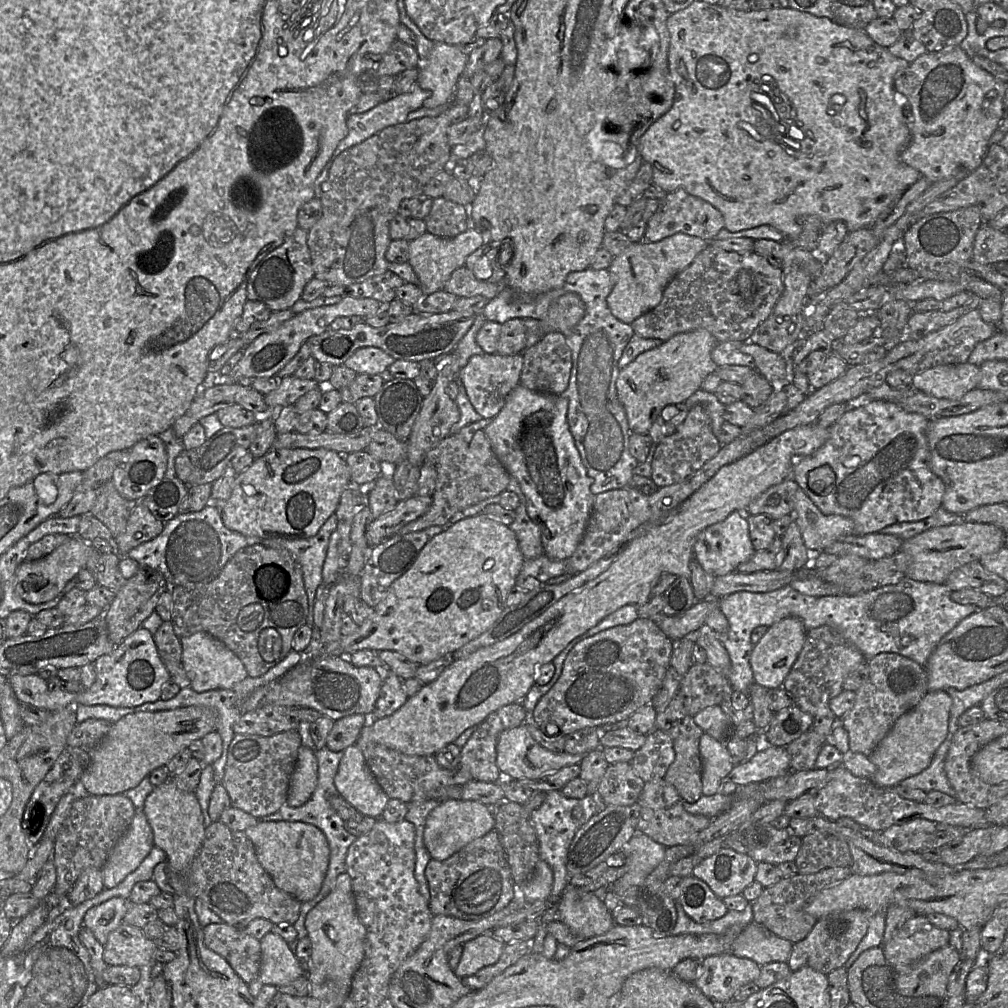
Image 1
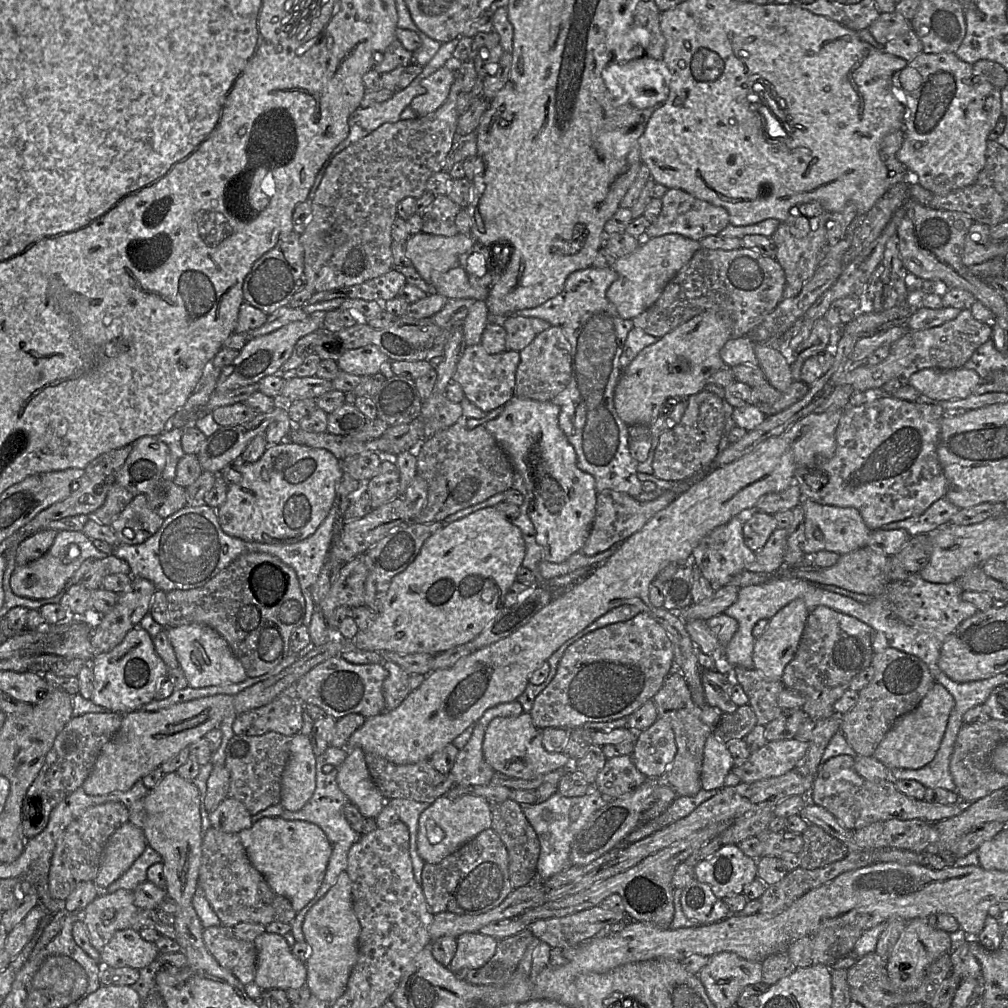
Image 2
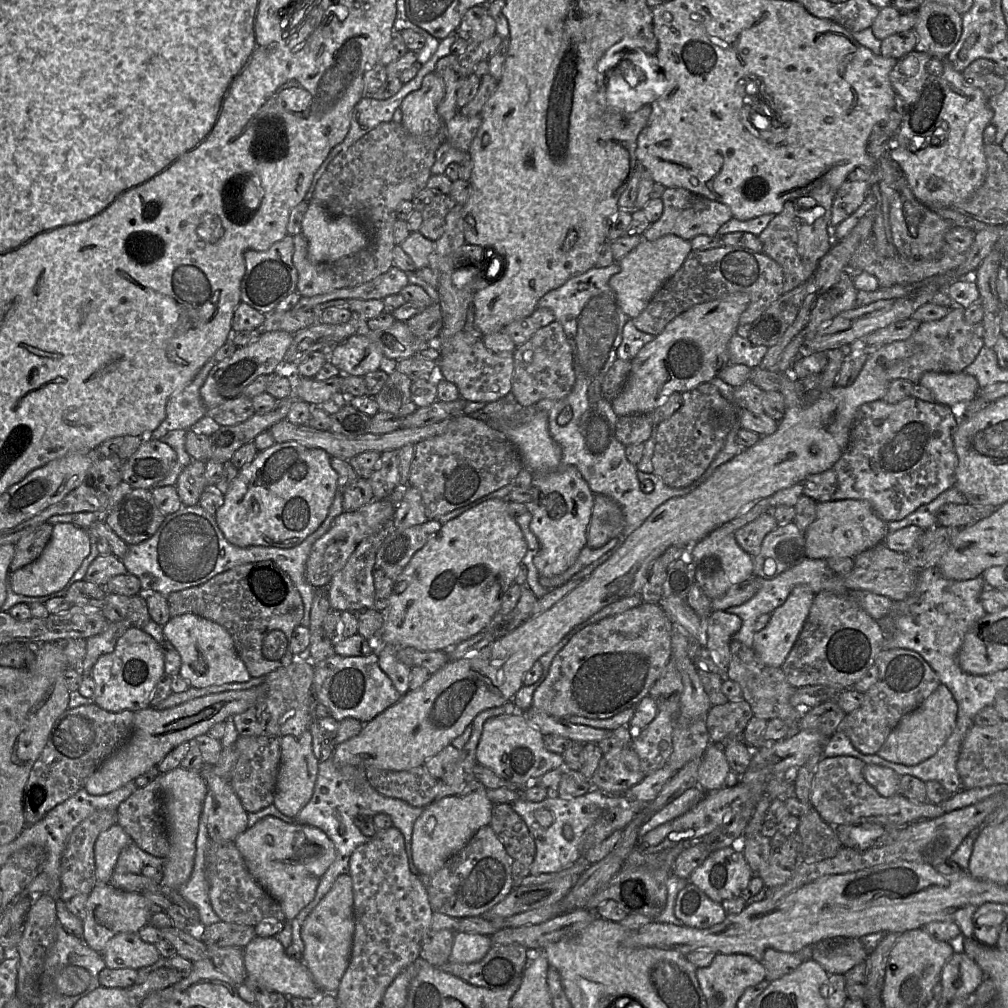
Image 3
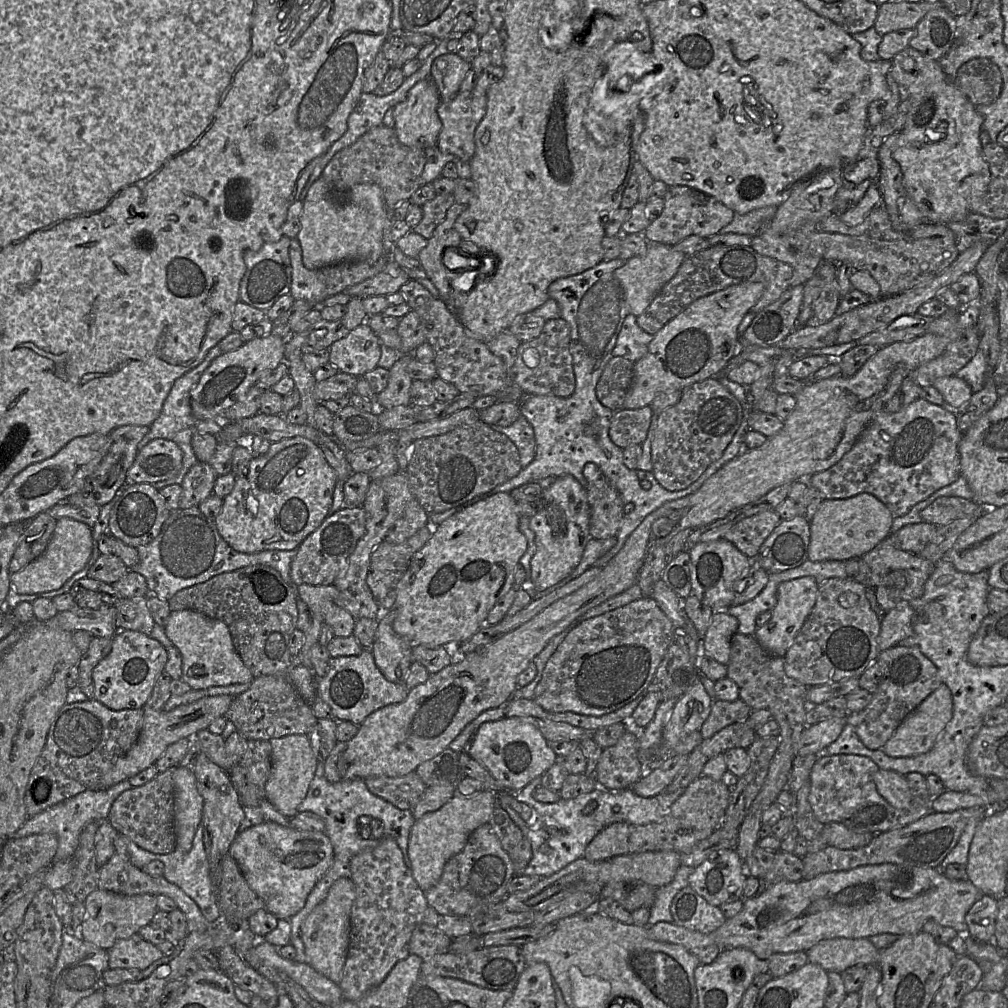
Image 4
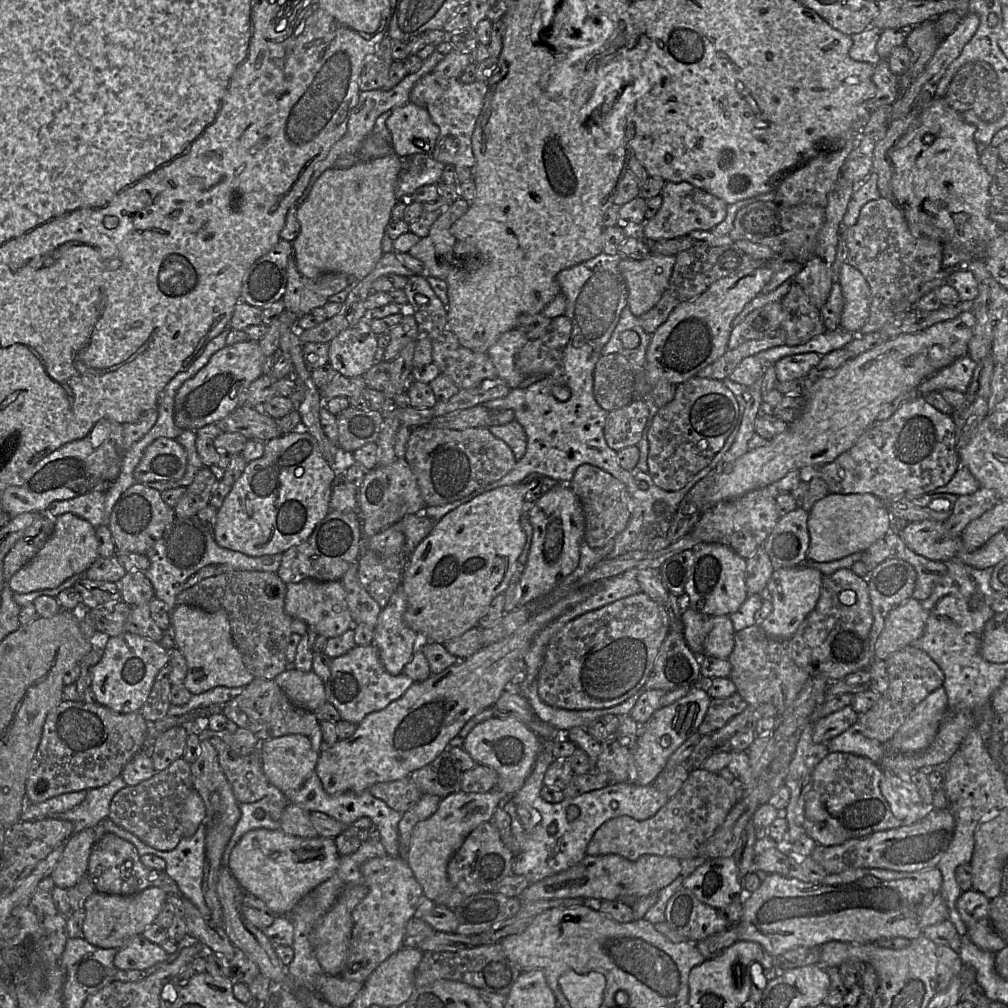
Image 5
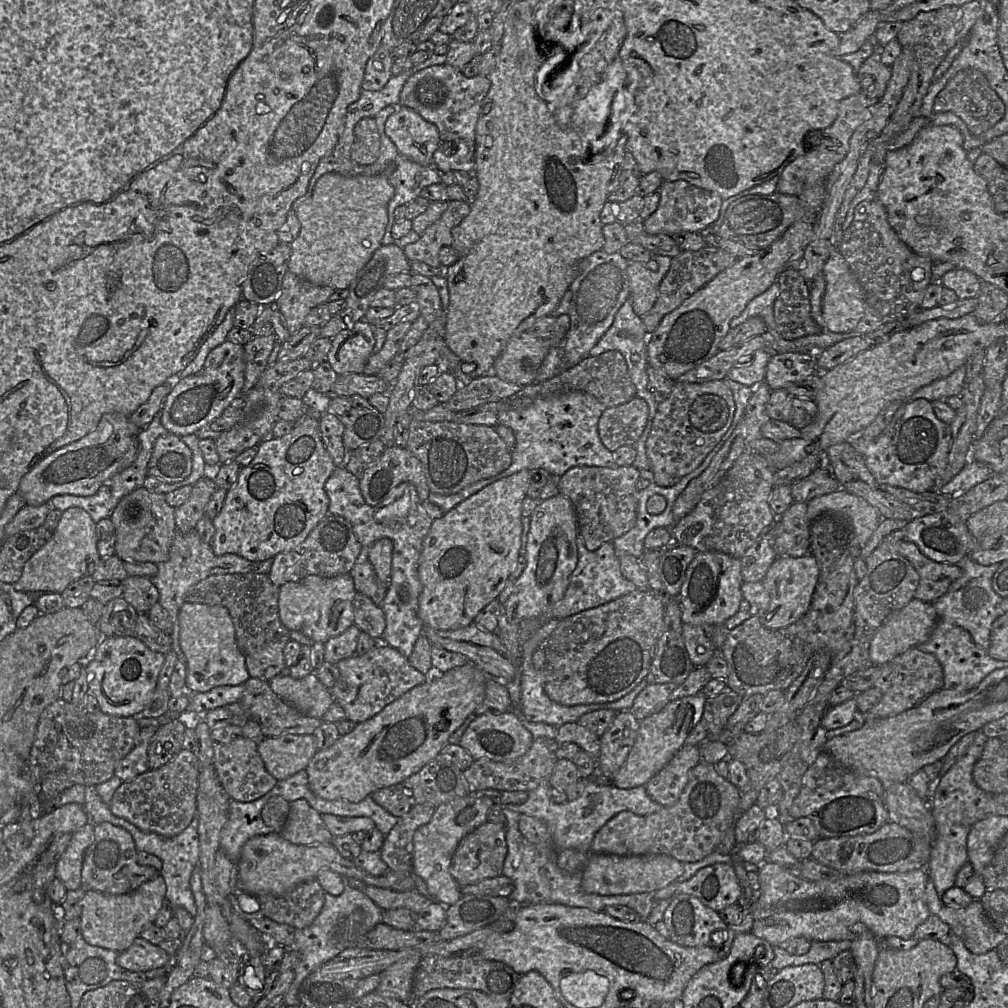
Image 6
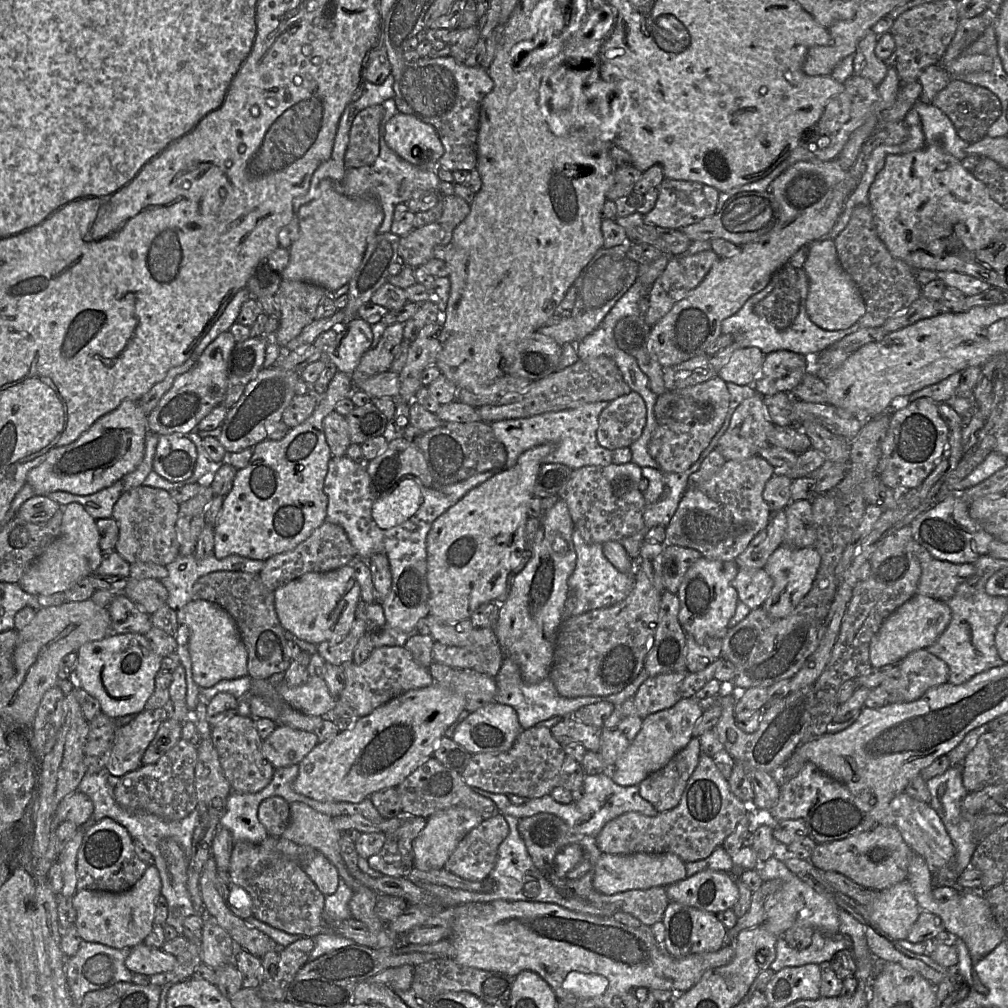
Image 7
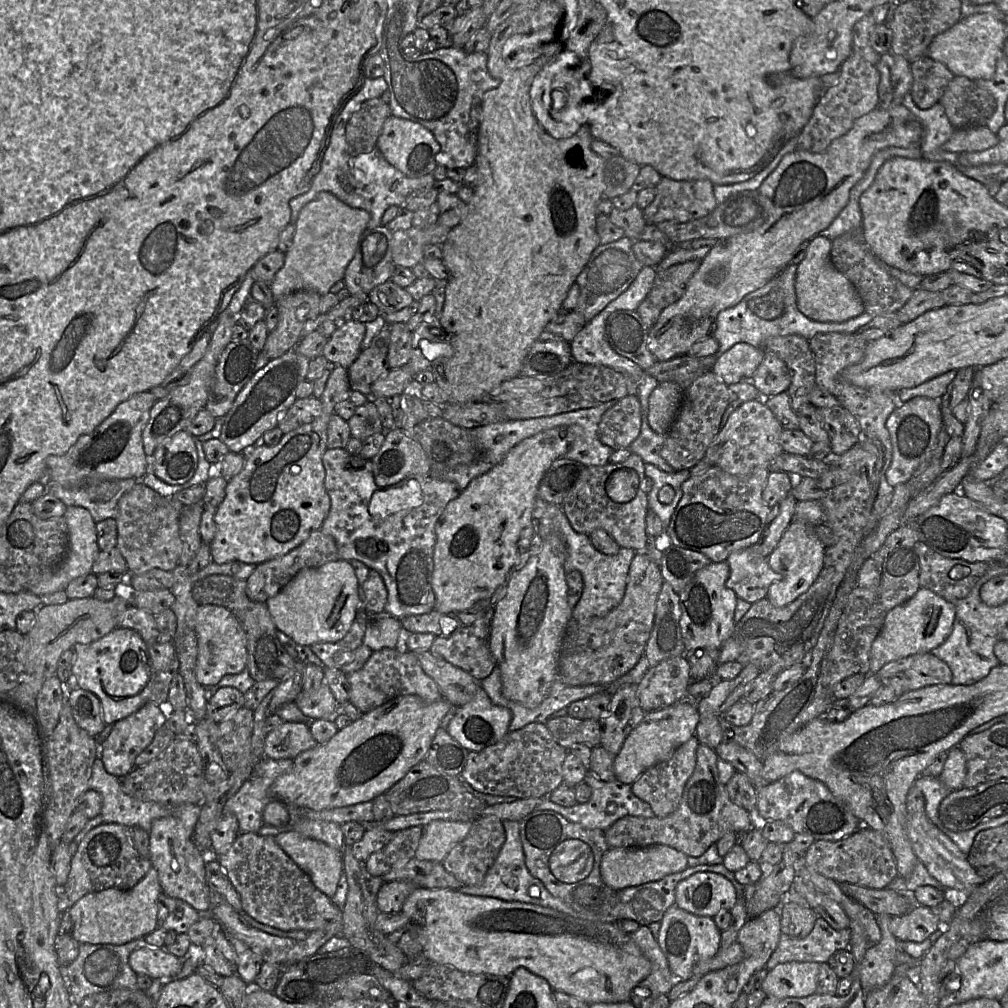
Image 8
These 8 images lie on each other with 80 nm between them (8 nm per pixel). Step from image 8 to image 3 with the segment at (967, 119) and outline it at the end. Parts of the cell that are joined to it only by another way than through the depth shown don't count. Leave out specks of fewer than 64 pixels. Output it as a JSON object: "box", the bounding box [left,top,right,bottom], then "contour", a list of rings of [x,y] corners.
{"box":[962,58,1006,99],"contour":[[[986,58],[974,60],[962,75],[968,86],[980,89],[988,99],[1002,92],[1006,84],[1003,70]]]}

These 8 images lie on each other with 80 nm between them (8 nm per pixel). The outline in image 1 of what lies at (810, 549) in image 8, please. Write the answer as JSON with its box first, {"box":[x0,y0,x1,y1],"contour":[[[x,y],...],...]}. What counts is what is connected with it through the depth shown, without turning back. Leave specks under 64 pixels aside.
{"box":[750,617,806,690],"contour":[[[797,617],[784,618],[768,627],[767,632],[753,646],[750,656],[754,681],[770,690],[781,687],[803,648],[806,632],[802,621]]]}

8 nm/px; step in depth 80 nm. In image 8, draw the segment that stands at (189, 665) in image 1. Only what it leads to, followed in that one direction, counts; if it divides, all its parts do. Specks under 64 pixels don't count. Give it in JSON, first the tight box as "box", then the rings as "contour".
{"box":[194,605,247,687],"contour":[[[199,605],[194,631],[197,636],[195,675],[201,686],[212,687],[225,675],[238,674],[247,667],[246,634],[228,609],[217,605]]]}

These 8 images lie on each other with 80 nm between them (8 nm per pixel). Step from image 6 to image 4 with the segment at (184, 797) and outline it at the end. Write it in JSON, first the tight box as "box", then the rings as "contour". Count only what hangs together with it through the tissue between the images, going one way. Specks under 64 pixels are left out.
{"box":[108,767,176,854],"contour":[[[170,767],[146,784],[122,792],[113,802],[108,814],[108,821],[120,834],[154,854],[169,854],[176,847],[173,782],[176,768]]]}

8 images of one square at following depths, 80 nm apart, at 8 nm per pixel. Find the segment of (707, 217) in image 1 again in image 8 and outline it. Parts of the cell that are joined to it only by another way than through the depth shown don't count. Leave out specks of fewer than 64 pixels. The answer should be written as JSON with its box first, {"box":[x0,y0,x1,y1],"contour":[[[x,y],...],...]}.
{"box":[642,177,717,225],"contour":[[[662,177],[655,187],[654,200],[642,210],[646,222],[655,225],[664,221],[685,223],[709,215],[717,206],[713,186],[709,180],[673,180]]]}

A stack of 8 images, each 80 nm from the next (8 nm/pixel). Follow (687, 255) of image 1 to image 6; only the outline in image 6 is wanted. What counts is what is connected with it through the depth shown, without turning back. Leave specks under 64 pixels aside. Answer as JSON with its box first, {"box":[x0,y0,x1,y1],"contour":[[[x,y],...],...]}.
{"box":[628,255,671,317],"contour":[[[653,255],[647,262],[628,263],[631,305],[639,317],[647,314],[655,304],[659,285],[670,268],[671,259],[668,256]]]}

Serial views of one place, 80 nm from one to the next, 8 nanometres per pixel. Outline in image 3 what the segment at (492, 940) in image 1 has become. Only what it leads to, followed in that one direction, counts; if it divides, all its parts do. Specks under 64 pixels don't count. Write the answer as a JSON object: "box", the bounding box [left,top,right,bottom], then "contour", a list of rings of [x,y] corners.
{"box":[449,932,493,963],"contour":[[[455,932],[449,961],[452,963],[475,963],[482,960],[493,946],[490,936]]]}

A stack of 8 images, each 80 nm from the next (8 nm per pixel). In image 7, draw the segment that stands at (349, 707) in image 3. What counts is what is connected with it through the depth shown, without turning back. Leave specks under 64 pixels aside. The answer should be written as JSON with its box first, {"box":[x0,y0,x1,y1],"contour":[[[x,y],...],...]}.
{"box":[337,646,435,717],"contour":[[[404,646],[374,648],[361,664],[345,663],[345,687],[337,699],[352,707],[357,717],[370,714],[379,706],[412,689],[425,688],[435,683],[429,668],[418,664]]]}

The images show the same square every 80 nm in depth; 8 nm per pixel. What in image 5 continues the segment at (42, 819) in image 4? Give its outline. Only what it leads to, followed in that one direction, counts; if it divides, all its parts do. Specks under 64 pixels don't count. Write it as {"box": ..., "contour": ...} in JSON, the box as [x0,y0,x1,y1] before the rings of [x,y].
{"box":[48,776,126,834],"contour":[[[118,776],[106,785],[87,790],[85,799],[74,808],[48,817],[72,822],[75,834],[86,828],[94,828],[109,816],[113,797],[126,786],[125,781]]]}

